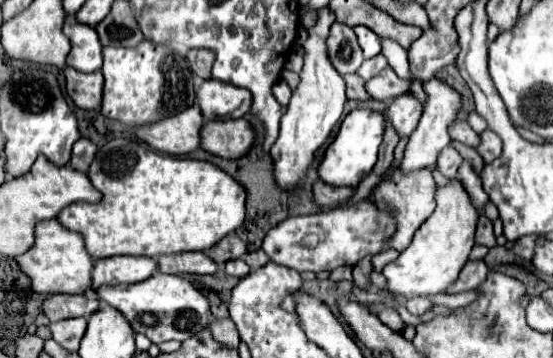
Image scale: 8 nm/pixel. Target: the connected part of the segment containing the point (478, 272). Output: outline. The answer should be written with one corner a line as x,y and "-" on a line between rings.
477,260
477,262
467,262
459,274
459,280
453,282
449,288
447,288
447,293
449,294
459,294
459,292
465,292
465,290
473,290
473,288
479,288
485,278
487,278
487,272
489,268
485,266
483,260

